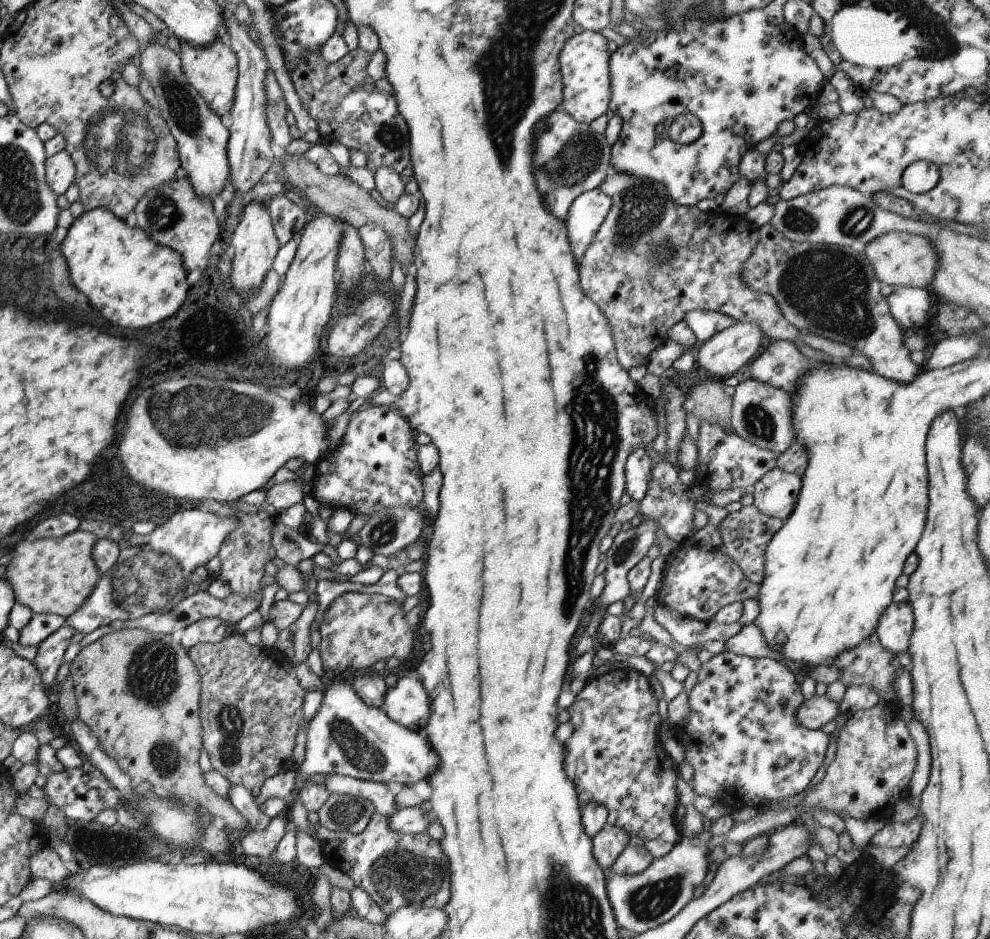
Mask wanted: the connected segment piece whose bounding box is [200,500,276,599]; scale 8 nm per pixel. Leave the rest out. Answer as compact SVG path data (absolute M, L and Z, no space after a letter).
M214 500L204 501L200 509L220 517L235 517L238 520L236 527L220 544L217 554L220 558L218 578L229 586L231 594L246 599L255 597L260 592L263 567L276 554L271 542L272 526L276 522L276 517L269 515L266 511L260 511L257 514L235 512L229 509L227 503L218 503Z

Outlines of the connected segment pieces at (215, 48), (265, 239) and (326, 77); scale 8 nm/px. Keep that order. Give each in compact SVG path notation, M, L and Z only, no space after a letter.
M220 35L206 47L196 47L176 38L179 44L180 67L187 82L201 95L207 106L221 116L229 112L238 75L237 59L229 48L225 38Z
M246 201L242 209L243 214L232 232L229 245L232 268L228 280L231 288L245 298L245 292L261 286L263 276L271 268L273 257L281 244L275 236L269 211L262 204Z
M359 48L348 51L343 58L337 62L326 63L319 52L305 53L300 61L289 71L294 91L297 93L303 108L307 114L316 122L319 134L324 142L337 140L348 150L360 150L365 155L365 168L375 172L378 168L392 168L405 181L411 172L409 162L409 147L407 142L407 126L397 110L397 103L393 95L379 91L374 86L374 80L367 75L365 66L369 62L370 54Z

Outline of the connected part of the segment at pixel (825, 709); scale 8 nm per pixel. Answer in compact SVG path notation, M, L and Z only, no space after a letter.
M813 695L803 701L796 710L795 718L799 726L806 729L820 729L826 722L837 716L838 704L825 695Z

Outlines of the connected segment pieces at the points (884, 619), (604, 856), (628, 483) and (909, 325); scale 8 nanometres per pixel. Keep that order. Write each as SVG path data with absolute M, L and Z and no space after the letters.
M891 601L879 615L874 628L878 642L889 649L894 656L905 652L913 621L912 610L907 602L896 603Z
M605 823L603 828L595 836L592 836L592 855L601 870L610 868L615 862L619 853L627 845L629 834Z
M641 447L632 450L625 459L624 490L634 501L640 501L644 497L651 463Z
M899 287L888 295L890 315L898 322L904 334L921 328L927 320L929 310L928 289L921 287Z

